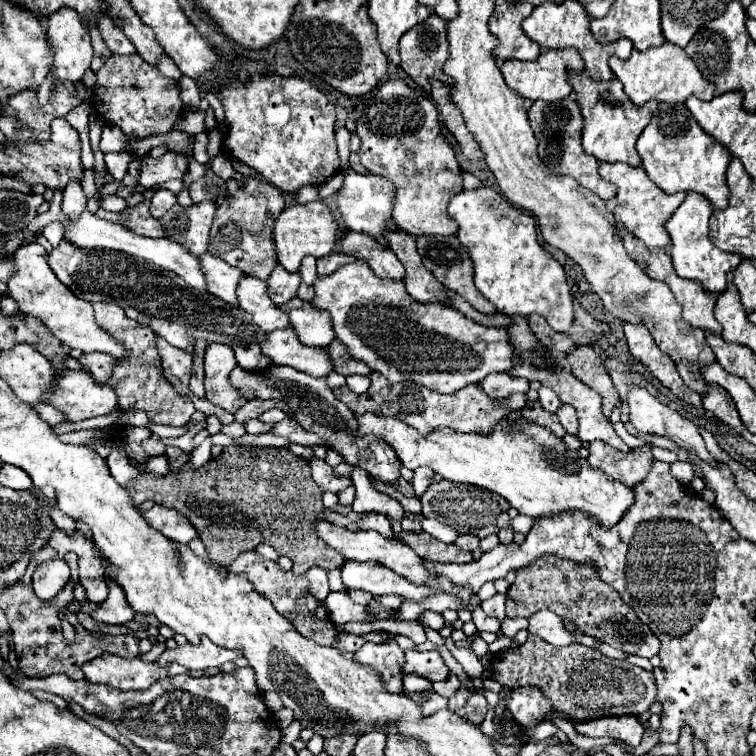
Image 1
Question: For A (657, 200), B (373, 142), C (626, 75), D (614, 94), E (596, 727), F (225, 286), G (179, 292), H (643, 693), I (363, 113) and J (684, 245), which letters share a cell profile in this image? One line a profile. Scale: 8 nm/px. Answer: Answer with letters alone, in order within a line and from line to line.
A
B I
C
D
E
F
G
H
J

